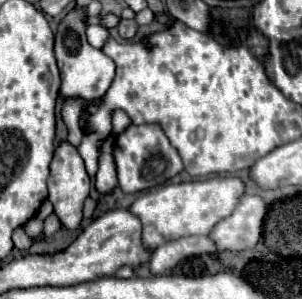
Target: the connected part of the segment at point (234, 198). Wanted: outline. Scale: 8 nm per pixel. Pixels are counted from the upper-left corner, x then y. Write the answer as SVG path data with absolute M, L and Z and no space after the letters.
M210 177L202 181L166 185L158 191L148 191L132 203L130 211L142 221L144 245L148 249L156 249L164 241L174 241L188 235L208 235L218 221L232 215L244 193L246 185L240 177Z

